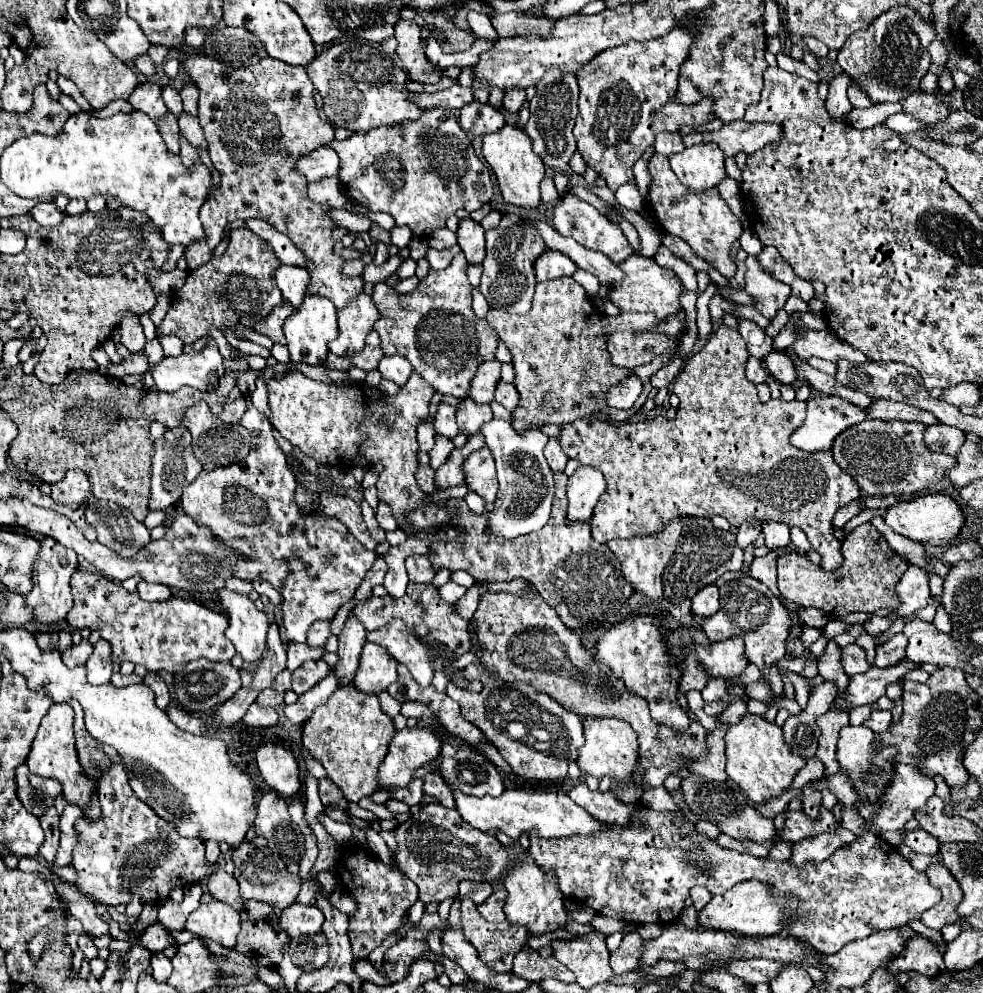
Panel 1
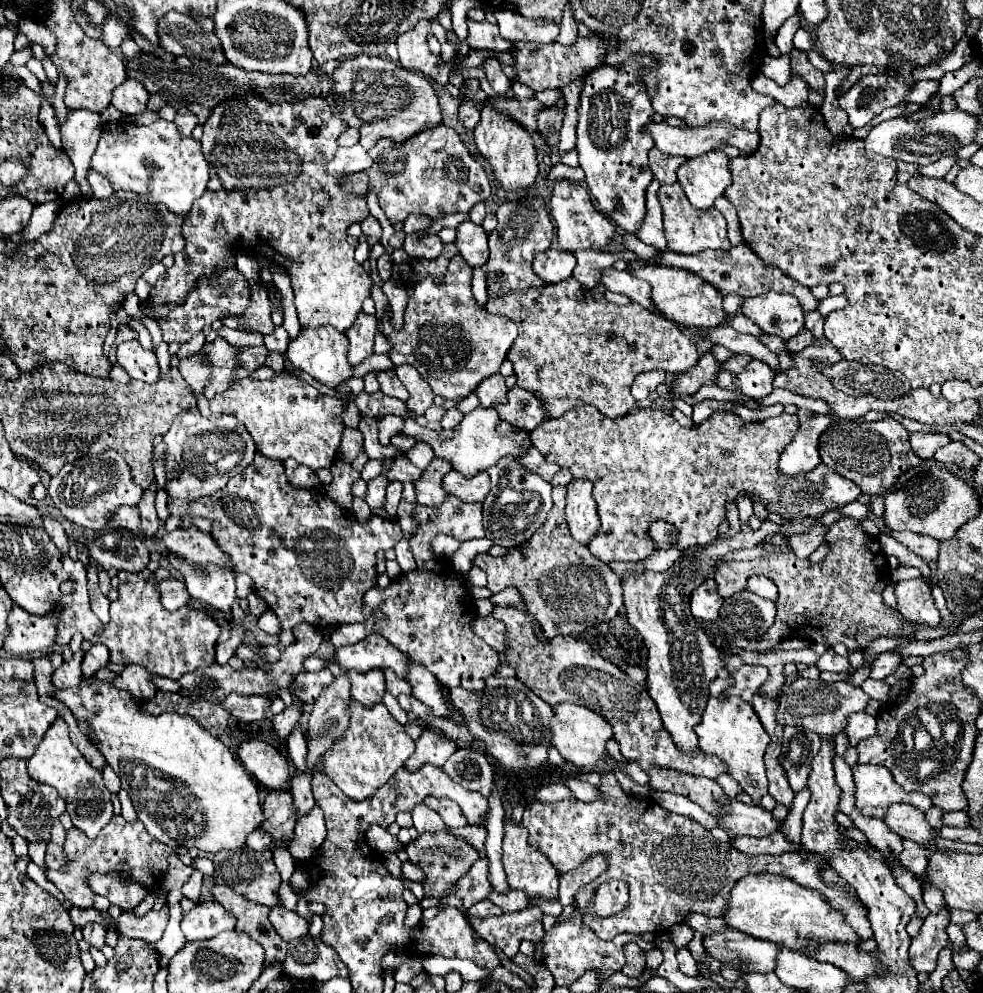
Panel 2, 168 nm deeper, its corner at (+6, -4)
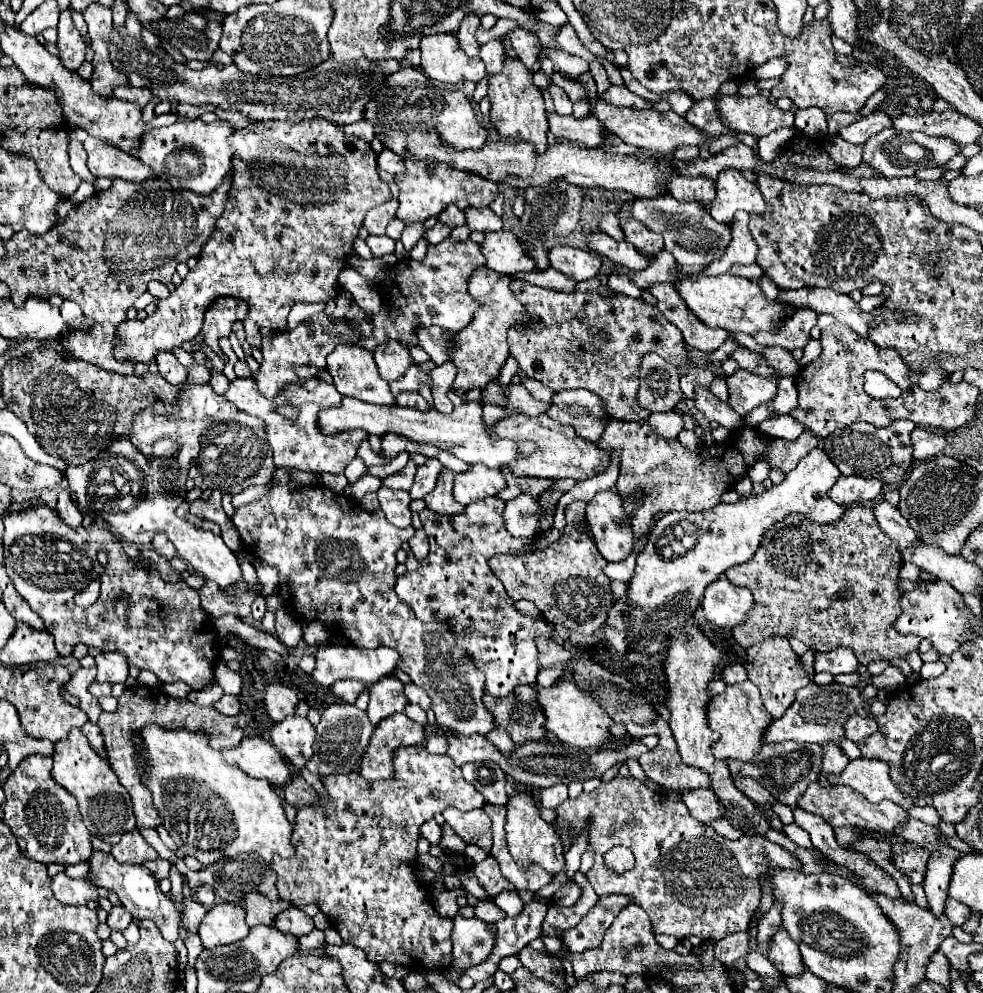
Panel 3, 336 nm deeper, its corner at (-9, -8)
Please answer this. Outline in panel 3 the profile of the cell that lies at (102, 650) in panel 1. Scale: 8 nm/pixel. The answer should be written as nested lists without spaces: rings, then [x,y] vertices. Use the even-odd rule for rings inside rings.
[[[98,653],[96,655],[96,681],[98,683],[124,683],[128,677],[128,663],[122,653]]]

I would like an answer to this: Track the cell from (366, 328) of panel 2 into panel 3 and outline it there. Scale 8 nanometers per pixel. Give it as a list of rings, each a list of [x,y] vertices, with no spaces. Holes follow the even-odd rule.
[[[386,341],[376,347],[374,351],[374,361],[378,365],[380,375],[386,381],[396,381],[400,379],[410,365],[414,365],[414,359],[410,357],[410,351],[400,345],[398,341]]]

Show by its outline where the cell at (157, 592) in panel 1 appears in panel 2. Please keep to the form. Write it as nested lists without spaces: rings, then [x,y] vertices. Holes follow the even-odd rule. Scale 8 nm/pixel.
[[[175,579],[157,581],[157,591],[159,591],[159,599],[161,599],[163,607],[169,611],[179,609],[189,601],[189,593],[187,593],[185,585]]]

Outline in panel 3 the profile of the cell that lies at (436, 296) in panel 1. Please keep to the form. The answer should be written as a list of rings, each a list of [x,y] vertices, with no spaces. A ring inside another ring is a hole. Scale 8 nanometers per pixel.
[[[480,267],[470,285],[468,291],[476,301],[482,303],[482,307],[476,311],[476,317],[472,319],[472,325],[464,329],[464,333],[448,333],[448,337],[458,345],[456,351],[448,351],[450,361],[458,365],[458,377],[454,381],[454,389],[470,391],[470,389],[482,389],[488,385],[494,377],[500,375],[500,369],[504,361],[508,359],[508,327],[516,321],[524,321],[524,307],[510,291],[510,277],[504,277],[502,273],[496,273],[488,267]]]

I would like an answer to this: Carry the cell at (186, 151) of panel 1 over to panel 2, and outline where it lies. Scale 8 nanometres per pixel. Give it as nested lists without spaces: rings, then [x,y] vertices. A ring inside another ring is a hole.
[[[181,107],[181,109],[177,111],[175,125],[177,125],[177,129],[179,129],[179,133],[181,133],[181,135],[191,135],[191,131],[193,131],[193,129],[195,129],[195,125],[197,125],[197,119],[193,117],[193,113],[191,113],[189,109]]]

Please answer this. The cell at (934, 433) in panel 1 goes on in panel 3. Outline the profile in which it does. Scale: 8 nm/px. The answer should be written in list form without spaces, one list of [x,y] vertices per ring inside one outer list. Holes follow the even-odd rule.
[[[916,427],[912,433],[910,433],[910,439],[912,439],[912,449],[914,449],[914,459],[930,459],[938,453],[942,453],[942,449],[946,447],[946,439],[936,435],[936,433],[930,433],[930,431],[924,431],[920,427]]]

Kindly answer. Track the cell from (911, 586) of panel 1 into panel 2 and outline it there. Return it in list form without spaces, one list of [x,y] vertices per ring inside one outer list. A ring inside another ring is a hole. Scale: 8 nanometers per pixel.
[[[907,579],[895,585],[897,609],[899,613],[913,623],[923,623],[935,627],[939,623],[939,611],[933,605],[931,587],[923,579]]]

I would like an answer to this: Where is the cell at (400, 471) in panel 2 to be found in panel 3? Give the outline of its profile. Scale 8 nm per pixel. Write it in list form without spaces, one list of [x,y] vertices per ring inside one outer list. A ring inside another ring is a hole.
[[[410,459],[402,471],[384,477],[382,485],[390,487],[390,489],[404,489],[404,491],[408,491],[412,487],[412,483],[414,483],[414,473],[416,473],[416,463]]]

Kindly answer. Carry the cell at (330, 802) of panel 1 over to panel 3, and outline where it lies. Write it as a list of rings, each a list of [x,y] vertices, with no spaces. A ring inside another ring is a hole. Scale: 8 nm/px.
[[[422,745],[396,749],[392,763],[394,777],[384,781],[368,781],[360,771],[320,777],[328,801],[318,795],[318,805],[298,809],[292,833],[296,857],[284,861],[276,857],[272,869],[278,873],[278,891],[282,899],[292,901],[294,907],[316,903],[330,925],[342,935],[344,943],[364,949],[370,961],[390,961],[418,971],[444,971],[452,965],[450,931],[453,919],[442,919],[436,913],[430,889],[416,877],[420,825],[448,807],[466,811],[480,809],[484,797],[462,777],[460,767],[456,767],[448,755],[432,755]]]

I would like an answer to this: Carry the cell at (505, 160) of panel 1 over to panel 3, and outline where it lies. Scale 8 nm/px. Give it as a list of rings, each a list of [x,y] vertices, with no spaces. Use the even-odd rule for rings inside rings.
[[[504,53],[504,67],[498,75],[488,75],[488,95],[492,101],[492,125],[498,129],[502,139],[508,141],[528,141],[536,147],[538,153],[546,151],[546,133],[548,119],[544,113],[542,91],[532,81],[534,71],[528,69],[520,59],[512,59]]]

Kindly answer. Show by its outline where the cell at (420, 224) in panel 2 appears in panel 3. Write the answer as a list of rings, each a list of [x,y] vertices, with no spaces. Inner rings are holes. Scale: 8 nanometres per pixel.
[[[450,205],[444,213],[440,213],[438,221],[446,223],[446,225],[450,225],[450,227],[458,227],[458,225],[464,223],[464,211],[458,209],[456,205]]]

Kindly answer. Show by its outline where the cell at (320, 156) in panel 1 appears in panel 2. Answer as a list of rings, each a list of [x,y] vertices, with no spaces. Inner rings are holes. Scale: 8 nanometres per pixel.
[[[357,143],[353,147],[339,147],[335,159],[327,163],[327,175],[329,177],[343,177],[347,173],[359,173],[369,169],[373,159],[367,155],[367,151]]]

